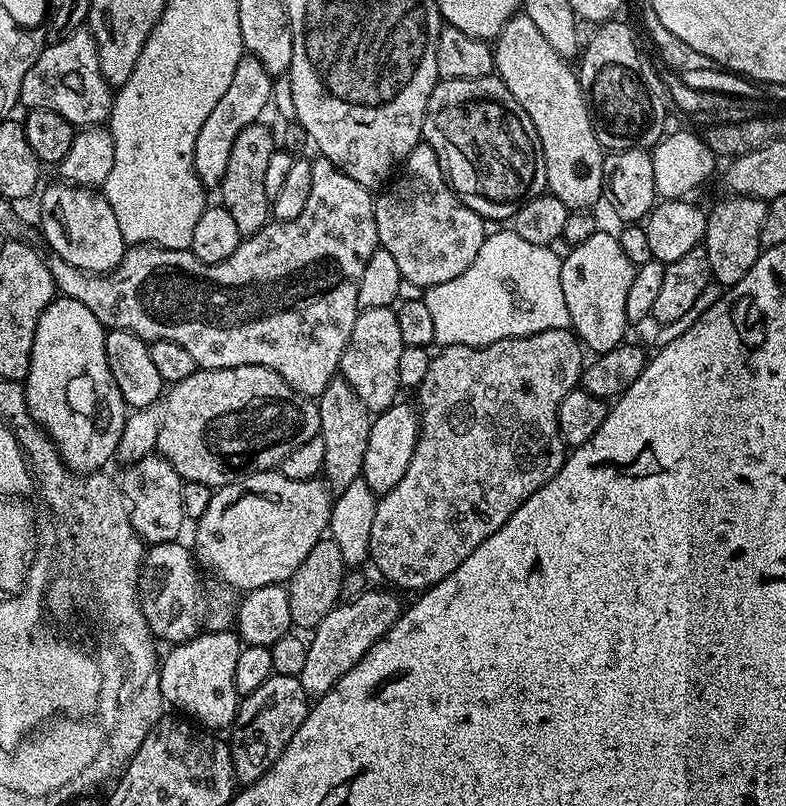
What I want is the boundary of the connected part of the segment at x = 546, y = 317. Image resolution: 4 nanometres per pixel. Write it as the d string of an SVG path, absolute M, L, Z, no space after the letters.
M511 230L489 231L482 242L482 250L478 250L474 262L470 262L458 278L450 278L450 282L442 282L423 293L422 299L434 322L435 343L440 346L457 344L481 348L506 338L529 336L542 330L571 329L570 310L566 310L566 298L562 294L561 257L555 256L552 251L551 247L534 246L534 242L518 238L518 234Z

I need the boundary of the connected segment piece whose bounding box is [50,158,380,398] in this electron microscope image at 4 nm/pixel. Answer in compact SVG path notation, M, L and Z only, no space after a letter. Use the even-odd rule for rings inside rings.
M323 158L312 160L312 173L314 174L314 186L310 186L310 198L306 201L302 214L298 214L298 218L294 218L290 222L278 220L265 224L264 228L258 230L253 236L241 239L238 250L234 250L234 254L230 254L230 258L226 258L222 262L207 264L190 250L170 250L150 244L138 244L125 251L122 262L118 262L118 266L113 272L97 274L78 270L74 266L70 266L70 262L66 262L61 256L53 255L50 267L52 277L56 279L57 293L60 296L69 296L82 302L82 306L86 306L86 310L90 310L90 314L94 314L94 318L98 318L98 322L104 325L105 329L117 328L133 332L149 342L169 340L170 342L178 342L178 346L186 346L186 350L190 350L194 362L200 368L266 366L277 372L295 392L300 392L303 396L318 398L322 394L322 390L326 390L328 383L337 379L340 371L340 359L350 340L350 332L354 327L356 315L361 310L358 306L358 282L362 278L362 270L366 270L366 262L370 262L370 254L374 254L380 239L376 225L374 196L369 189L362 187L358 182L354 182L354 178L341 172L339 168L334 166L334 162Z

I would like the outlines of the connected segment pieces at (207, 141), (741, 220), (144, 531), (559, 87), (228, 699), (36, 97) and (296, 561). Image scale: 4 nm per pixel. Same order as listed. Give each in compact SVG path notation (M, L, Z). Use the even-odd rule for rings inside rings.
M244 55L234 69L234 79L230 82L230 90L222 94L218 106L210 110L202 130L198 130L198 142L194 142L194 170L203 182L205 189L219 189L222 174L226 172L226 162L230 160L230 149L234 146L234 138L246 126L257 123L264 111L269 111L272 102L272 82L274 77L258 62L258 58Z
M735 194L725 195L725 200L720 200L713 206L712 212L707 213L708 221L704 231L703 247L710 258L712 267L712 279L720 286L731 286L736 284L754 266L754 262L762 251L760 246L760 235L762 234L762 218L764 217L765 201L756 200L752 196L738 196Z
M153 454L127 465L124 473L118 476L124 503L128 505L130 526L144 541L145 545L165 544L179 537L179 532L186 525L186 517L182 510L182 486L184 481L170 466L165 456Z
M523 14L508 20L494 41L495 75L534 122L536 140L546 162L547 191L570 210L588 210L591 204L599 205L604 194L602 166L606 152L594 134L588 98L577 69L568 64L571 63L556 53L538 26Z
M214 631L200 632L186 641L184 644L175 644L166 658L161 659L158 668L157 682L160 686L161 699L167 704L172 704L178 708L183 715L190 717L199 725L210 730L220 730L216 728L231 727L236 720L240 695L234 684L234 674L236 672L236 662L242 649L242 642L235 631Z
M81 30L70 34L64 40L59 40L56 44L48 44L41 48L30 70L26 70L26 78L22 78L19 103L25 104L25 109L28 110L33 108L54 110L62 114L62 118L66 118L66 122L70 122L73 126L100 126L112 115L113 99L113 89L106 82L106 78L102 78L102 70L98 66L98 50L94 38L91 32Z
M278 470L271 472L255 472L249 476L243 476L240 480L235 480L229 484L224 484L213 491L210 498L210 506L206 506L206 514L202 514L200 520L195 521L196 528L196 548L194 544L194 556L198 561L201 569L209 568L213 572L217 581L232 584L240 589L241 593L252 592L256 588L262 586L270 586L271 584L284 584L292 575L294 570L298 570L298 566L302 566L302 558L306 558L306 554L310 554L310 550L314 550L314 546L319 540L325 539L328 530L328 519L332 513L333 497L330 495L330 489L323 479L314 480L291 480L286 478Z

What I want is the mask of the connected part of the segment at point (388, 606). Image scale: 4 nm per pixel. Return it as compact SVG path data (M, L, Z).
M376 588L373 592L364 592L361 596L354 597L353 600L345 599L337 603L318 627L313 629L312 638L307 643L306 660L297 676L307 696L319 698L328 693L354 663L364 659L366 650L384 636L390 626L394 626L401 614L402 603L395 596L397 593L392 592Z

